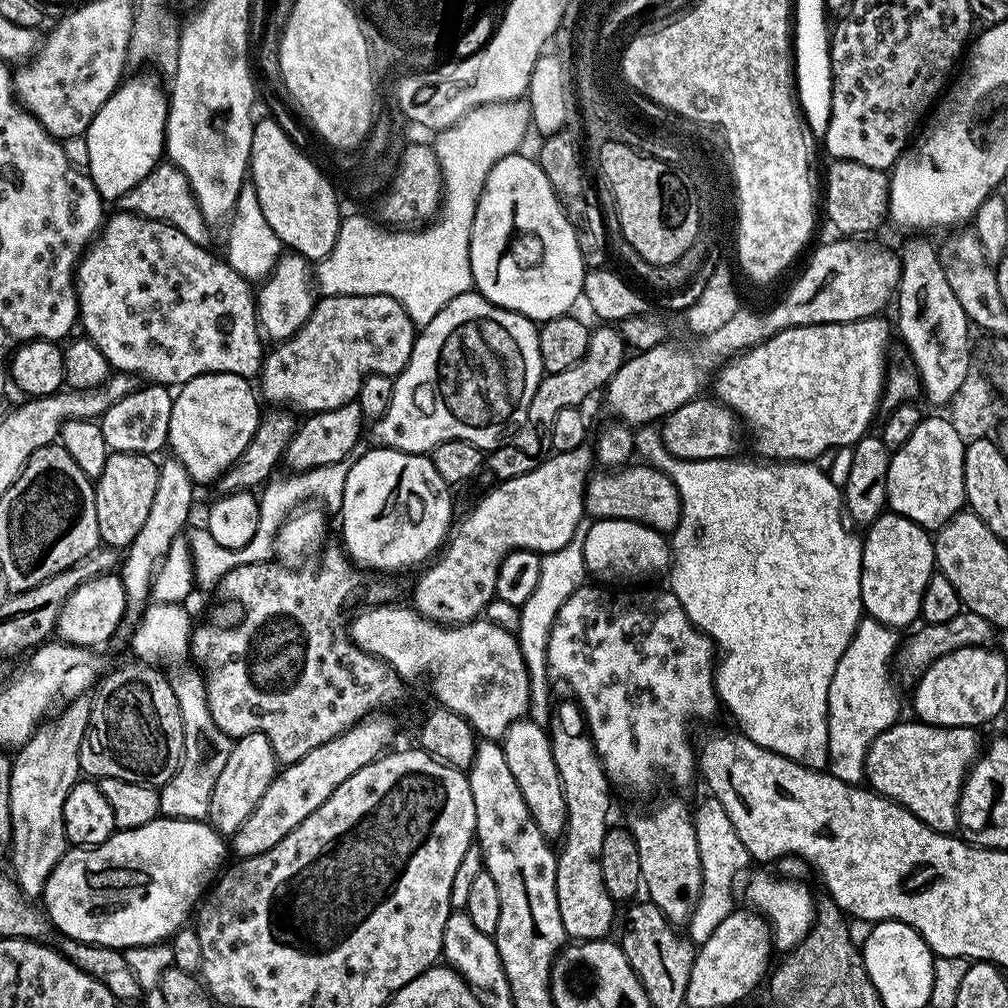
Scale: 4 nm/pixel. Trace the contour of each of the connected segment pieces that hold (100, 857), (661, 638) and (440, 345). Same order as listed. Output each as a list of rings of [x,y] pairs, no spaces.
[[[157,818],[146,822],[146,826],[137,828],[125,828],[113,832],[112,837],[101,844],[91,846],[72,846],[65,851],[63,858],[54,866],[50,878],[46,882],[42,893],[43,907],[46,909],[47,919],[51,927],[56,928],[61,933],[61,937],[70,940],[80,940],[83,944],[101,944],[107,948],[118,948],[125,950],[132,947],[142,947],[149,944],[158,944],[167,941],[179,928],[185,927],[188,911],[192,907],[197,907],[196,899],[199,898],[200,892],[207,893],[210,885],[217,879],[221,871],[220,863],[224,860],[224,848],[226,852],[226,840],[219,832],[213,830],[211,824],[204,820],[174,820]]]
[[[585,582],[578,590],[574,590],[574,594],[570,594],[570,598],[566,598],[566,602],[562,602],[562,610],[558,610],[558,614],[554,618],[554,626],[548,635],[549,673],[555,679],[557,676],[558,679],[568,683],[569,690],[573,692],[569,693],[580,705],[580,709],[584,711],[584,722],[588,725],[588,736],[602,762],[609,785],[615,786],[617,789],[620,787],[622,791],[629,792],[632,796],[650,795],[659,786],[660,780],[669,780],[676,788],[690,787],[692,779],[697,779],[698,776],[698,752],[694,744],[692,748],[692,736],[688,733],[688,727],[691,726],[692,720],[714,719],[716,711],[721,711],[722,708],[720,698],[716,694],[714,671],[718,664],[718,656],[714,651],[711,638],[689,622],[688,615],[682,610],[682,604],[678,602],[678,598],[671,590],[659,592],[656,588],[648,587],[652,586],[640,586],[635,590],[617,590],[615,587],[601,586],[596,582]]]
[[[475,290],[463,292],[458,298],[451,300],[442,310],[438,310],[438,314],[434,314],[434,318],[429,324],[423,325],[419,329],[410,354],[410,362],[401,370],[399,376],[395,377],[394,394],[390,398],[390,406],[386,410],[386,414],[375,421],[376,436],[380,439],[377,441],[386,448],[396,448],[400,452],[414,452],[417,454],[431,453],[432,449],[437,448],[442,442],[450,442],[451,440],[465,440],[475,448],[495,450],[507,441],[504,439],[511,434],[512,428],[516,428],[520,423],[525,423],[528,420],[530,398],[534,398],[534,390],[538,390],[538,386],[545,375],[542,366],[542,354],[538,350],[537,325],[522,314],[499,308]]]

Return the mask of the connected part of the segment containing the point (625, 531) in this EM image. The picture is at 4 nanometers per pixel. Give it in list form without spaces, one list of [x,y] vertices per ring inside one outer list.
[[[596,520],[583,533],[584,542],[584,567],[592,572],[597,581],[607,582],[612,586],[632,586],[637,582],[648,582],[655,572],[663,573],[670,564],[670,544],[665,533],[655,532],[650,526],[639,524],[633,520]]]

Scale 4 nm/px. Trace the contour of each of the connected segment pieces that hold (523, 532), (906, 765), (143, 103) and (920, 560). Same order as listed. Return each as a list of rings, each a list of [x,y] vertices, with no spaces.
[[[585,446],[569,452],[558,452],[549,457],[549,460],[544,460],[541,464],[539,461],[530,471],[517,476],[514,481],[515,487],[520,487],[520,493],[516,496],[520,503],[520,513],[516,516],[520,523],[520,533],[516,540],[504,544],[508,496],[500,488],[486,493],[469,510],[468,517],[460,525],[455,525],[454,531],[447,537],[446,547],[423,569],[425,572],[416,580],[411,603],[421,616],[445,626],[469,624],[483,613],[480,611],[488,603],[493,603],[498,566],[511,552],[525,548],[543,554],[562,550],[566,542],[577,539],[581,531],[580,519],[585,519],[586,516],[584,486],[594,468],[593,449]]]
[[[897,722],[874,738],[864,763],[867,787],[895,804],[901,804],[935,832],[955,833],[960,819],[960,791],[982,751],[981,733],[974,728],[938,728],[935,724],[911,723]]]
[[[132,76],[106,98],[102,110],[94,114],[88,131],[82,137],[88,151],[86,171],[94,182],[101,200],[119,201],[138,182],[142,182],[161,163],[164,151],[164,135],[168,121],[169,93],[160,89],[156,80],[148,76]]]
[[[891,510],[867,525],[865,532],[868,533],[862,536],[864,553],[860,579],[864,612],[871,619],[897,630],[903,630],[907,624],[915,625],[921,619],[922,598],[936,568],[933,537],[910,518]]]

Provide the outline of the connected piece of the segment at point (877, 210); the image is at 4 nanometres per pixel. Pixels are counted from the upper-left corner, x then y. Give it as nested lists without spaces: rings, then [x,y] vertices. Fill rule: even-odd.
[[[833,159],[829,164],[824,176],[824,196],[822,192],[822,208],[828,211],[829,222],[840,231],[837,233],[848,238],[860,238],[863,232],[874,231],[890,212],[889,173],[852,160]]]

